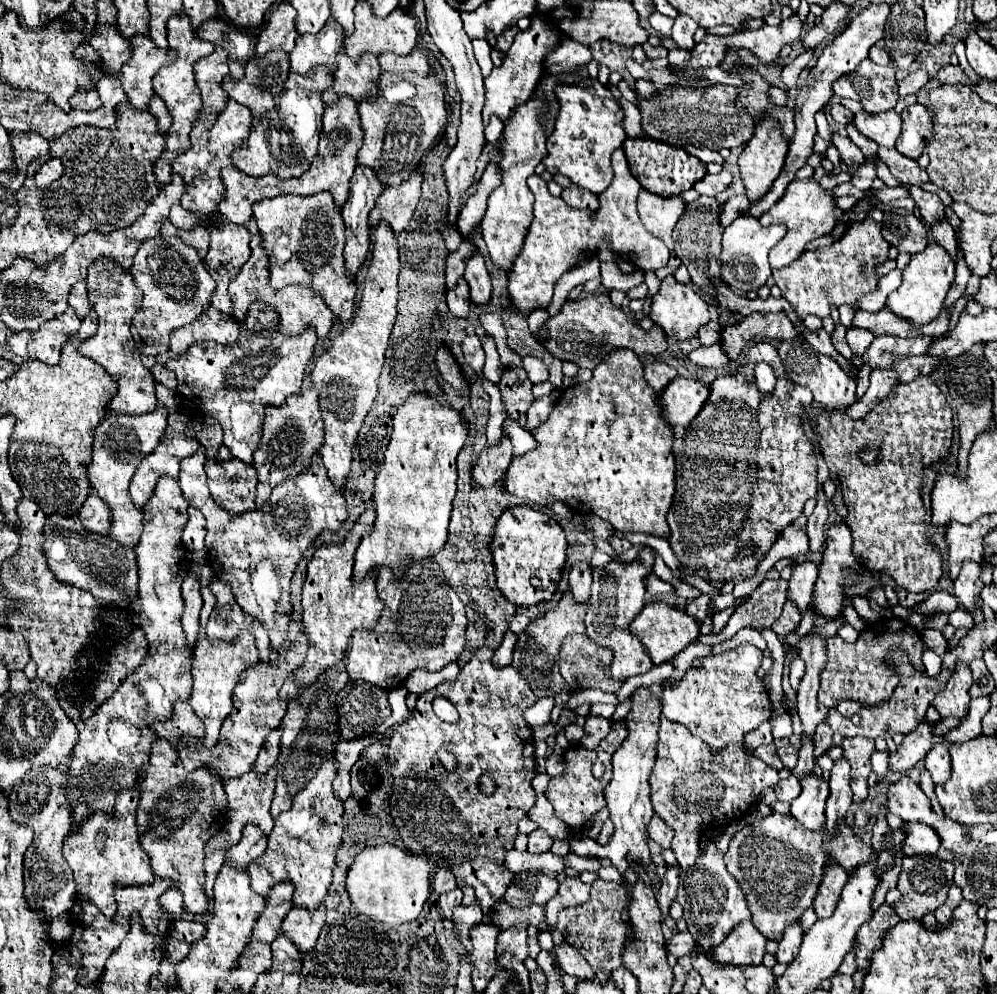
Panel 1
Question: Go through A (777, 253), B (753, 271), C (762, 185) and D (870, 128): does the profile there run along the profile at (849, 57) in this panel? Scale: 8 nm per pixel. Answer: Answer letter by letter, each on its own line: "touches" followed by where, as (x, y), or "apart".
A: touches (777, 200)
B: touches (750, 216)
C: touches (775, 178)
D: apart

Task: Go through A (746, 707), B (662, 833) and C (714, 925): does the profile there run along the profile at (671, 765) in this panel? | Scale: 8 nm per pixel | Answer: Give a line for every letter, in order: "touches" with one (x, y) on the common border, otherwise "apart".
A: touches (680, 723)
B: touches (667, 825)
C: touches (693, 862)

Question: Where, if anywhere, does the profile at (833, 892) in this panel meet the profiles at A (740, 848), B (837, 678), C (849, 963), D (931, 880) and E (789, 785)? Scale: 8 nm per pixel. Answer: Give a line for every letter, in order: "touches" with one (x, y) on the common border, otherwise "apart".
A: touches (824, 873)
B: apart
C: apart
D: apart
E: apart

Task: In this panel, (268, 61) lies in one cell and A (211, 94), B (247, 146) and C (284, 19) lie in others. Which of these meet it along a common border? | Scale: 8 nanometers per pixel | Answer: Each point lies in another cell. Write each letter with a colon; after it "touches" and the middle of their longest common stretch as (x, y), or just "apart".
A: touches (221, 87)
B: touches (273, 98)
C: touches (271, 50)

